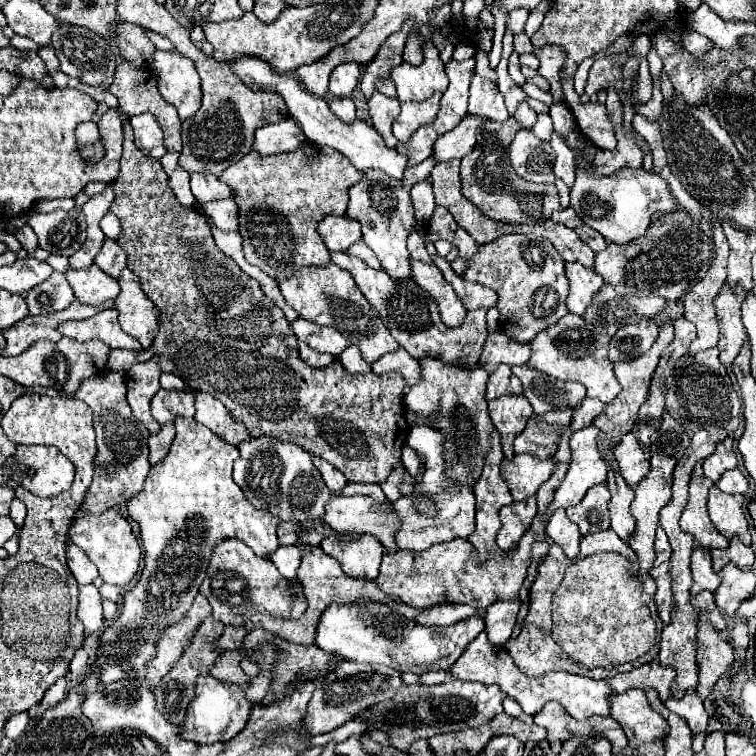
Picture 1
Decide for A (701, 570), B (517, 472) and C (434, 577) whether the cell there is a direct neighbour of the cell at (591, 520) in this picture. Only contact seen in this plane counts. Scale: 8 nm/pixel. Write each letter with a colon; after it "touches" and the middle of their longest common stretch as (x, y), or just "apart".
A: apart
B: apart
C: apart

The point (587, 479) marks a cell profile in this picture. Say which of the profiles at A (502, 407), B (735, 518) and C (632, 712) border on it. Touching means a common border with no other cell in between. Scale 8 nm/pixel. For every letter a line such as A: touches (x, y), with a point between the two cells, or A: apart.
A: apart
B: apart
C: apart

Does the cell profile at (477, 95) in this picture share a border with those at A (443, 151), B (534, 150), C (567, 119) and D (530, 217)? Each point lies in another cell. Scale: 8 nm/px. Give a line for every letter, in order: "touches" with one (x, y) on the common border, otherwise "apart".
A: touches (478, 115)
B: apart
C: apart
D: touches (498, 120)

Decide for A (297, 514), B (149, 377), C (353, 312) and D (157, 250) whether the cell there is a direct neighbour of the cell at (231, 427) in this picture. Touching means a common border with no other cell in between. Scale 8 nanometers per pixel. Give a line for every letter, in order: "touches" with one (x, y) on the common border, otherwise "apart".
A: touches (244, 440)
B: apart
C: apart
D: touches (225, 408)

